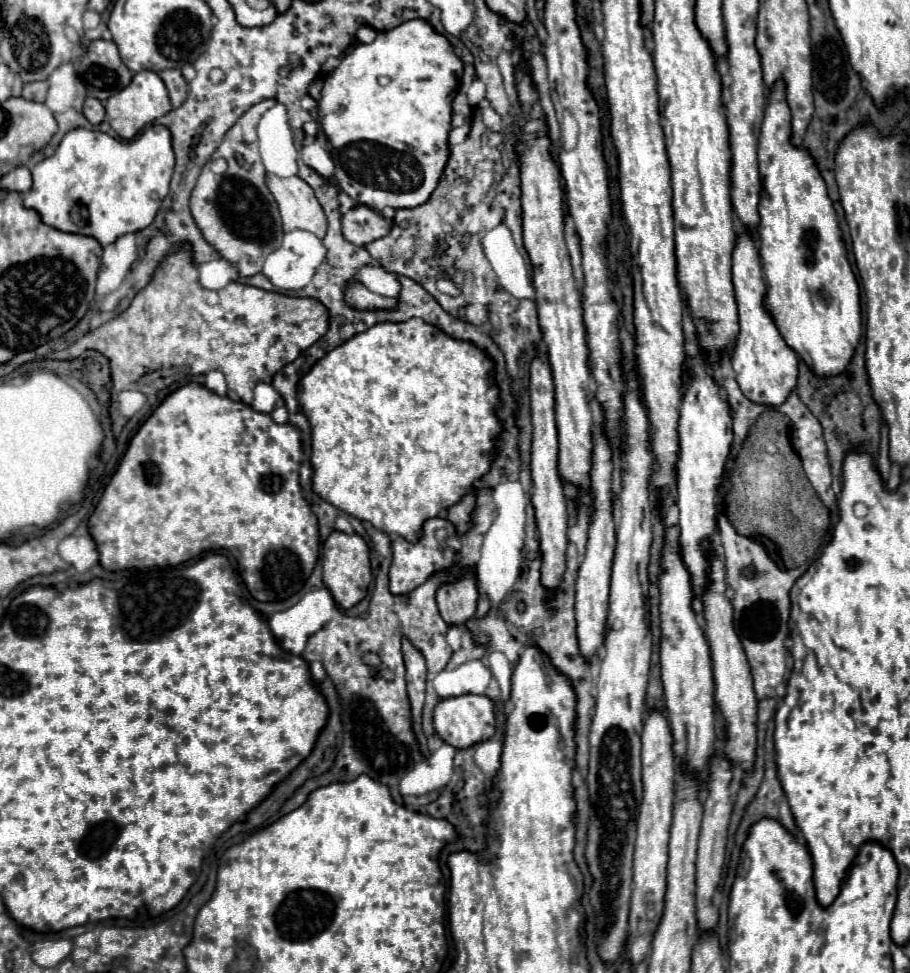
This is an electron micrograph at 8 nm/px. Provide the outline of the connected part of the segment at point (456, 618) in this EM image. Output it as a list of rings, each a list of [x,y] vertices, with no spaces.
[[[466,569],[460,579],[454,583],[444,583],[436,591],[436,601],[440,615],[448,625],[462,625],[476,613],[476,575],[472,569]]]

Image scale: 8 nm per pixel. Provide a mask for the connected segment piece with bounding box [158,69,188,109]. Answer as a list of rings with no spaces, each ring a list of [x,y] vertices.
[[[164,69],[158,73],[160,79],[164,81],[168,93],[170,93],[170,101],[172,101],[172,107],[180,107],[188,95],[188,83],[184,81],[182,73],[178,69]]]

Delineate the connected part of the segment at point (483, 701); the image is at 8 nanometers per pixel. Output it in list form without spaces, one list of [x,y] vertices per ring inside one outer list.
[[[458,695],[456,699],[442,699],[432,715],[432,725],[436,735],[456,747],[456,749],[468,749],[474,747],[480,741],[486,741],[496,731],[494,721],[494,703],[486,695]]]

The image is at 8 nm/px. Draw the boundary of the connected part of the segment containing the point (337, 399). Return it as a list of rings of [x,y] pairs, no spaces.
[[[410,319],[406,323],[378,323],[370,327],[368,331],[354,335],[350,341],[332,349],[330,353],[326,353],[298,383],[298,399],[312,427],[310,463],[314,469],[314,475],[312,475],[314,493],[320,499],[338,507],[340,511],[360,521],[368,521],[384,533],[396,533],[408,539],[410,543],[416,543],[422,533],[422,523],[430,517],[438,517],[442,509],[448,509],[450,505],[458,503],[466,495],[466,491],[472,489],[474,479],[480,479],[488,471],[494,459],[494,449],[496,449],[494,439],[500,433],[500,421],[496,419],[494,409],[500,405],[500,401],[498,401],[498,389],[488,383],[488,375],[492,371],[494,371],[492,359],[488,359],[484,351],[480,351],[478,347],[472,347],[472,343],[464,343],[444,335],[444,331],[428,325],[422,319]]]

